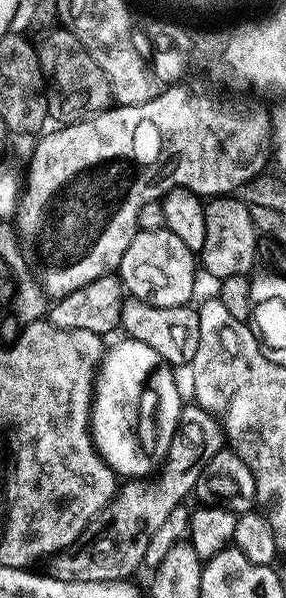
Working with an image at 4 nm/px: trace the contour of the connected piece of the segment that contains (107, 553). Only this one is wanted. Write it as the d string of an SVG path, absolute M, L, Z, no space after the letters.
M184 405L177 422L177 434L171 440L169 453L160 463L155 476L148 480L126 481L126 486L116 491L111 503L111 510L117 513L117 519L110 524L109 530L103 531L86 546L78 545L72 552L56 555L52 559L52 576L67 582L132 579L132 574L145 566L144 553L151 536L158 531L171 510L188 499L205 464L221 453L222 449L223 428L218 419L208 414L202 406Z

